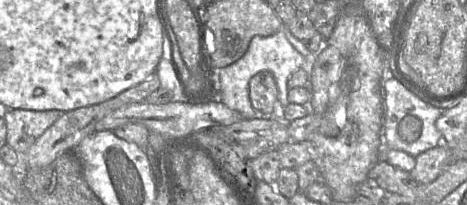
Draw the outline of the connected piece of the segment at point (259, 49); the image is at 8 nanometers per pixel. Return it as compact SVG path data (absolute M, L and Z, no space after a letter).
M283 31L271 36L254 36L246 53L236 62L221 69L214 69L217 83L217 96L228 108L239 112L244 119L266 119L272 115L256 110L249 98L249 81L259 72L270 72L278 89L278 100L283 107L289 104L287 81L290 75L301 67L307 66L307 59L288 41Z

